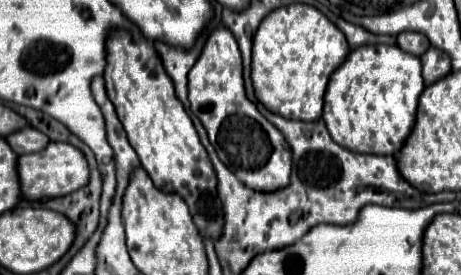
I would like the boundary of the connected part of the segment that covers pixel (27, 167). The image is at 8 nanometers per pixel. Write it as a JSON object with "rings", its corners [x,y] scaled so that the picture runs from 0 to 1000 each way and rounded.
{"rings":[[[113,513],[95,549],[39,571],[39,644],[52,724],[100,724],[161,702],[195,665],[195,607],[187,564],[152,520]]]}

